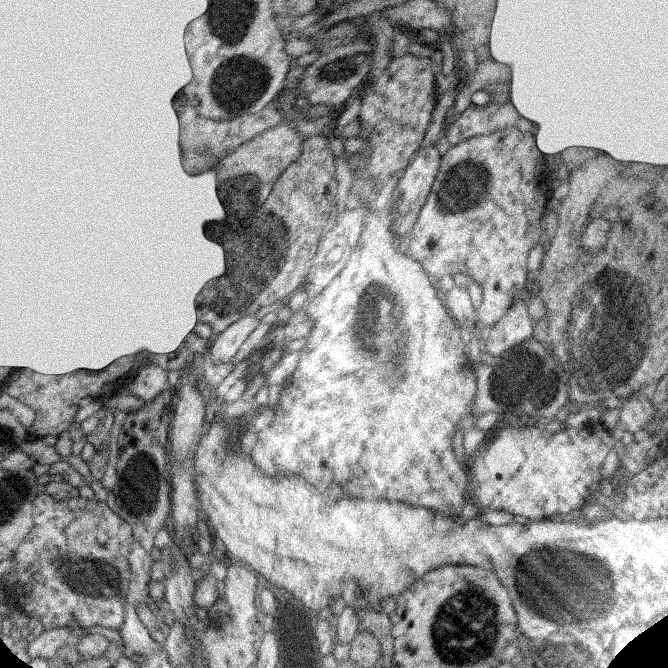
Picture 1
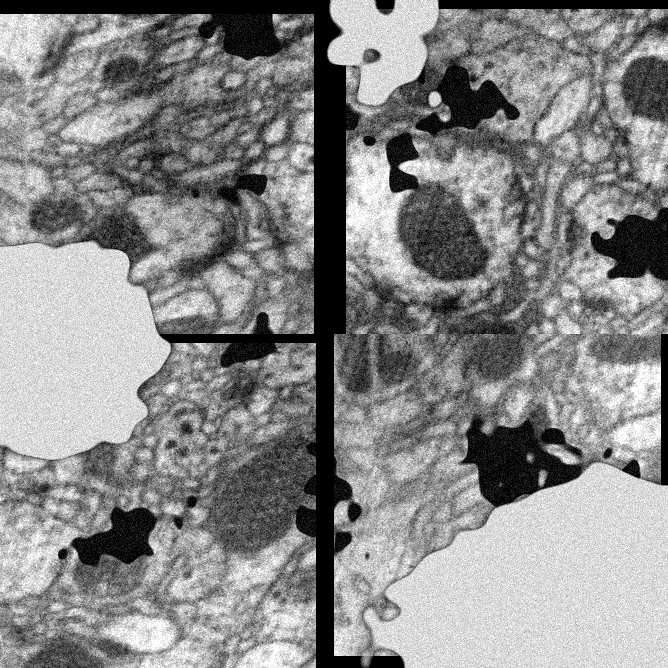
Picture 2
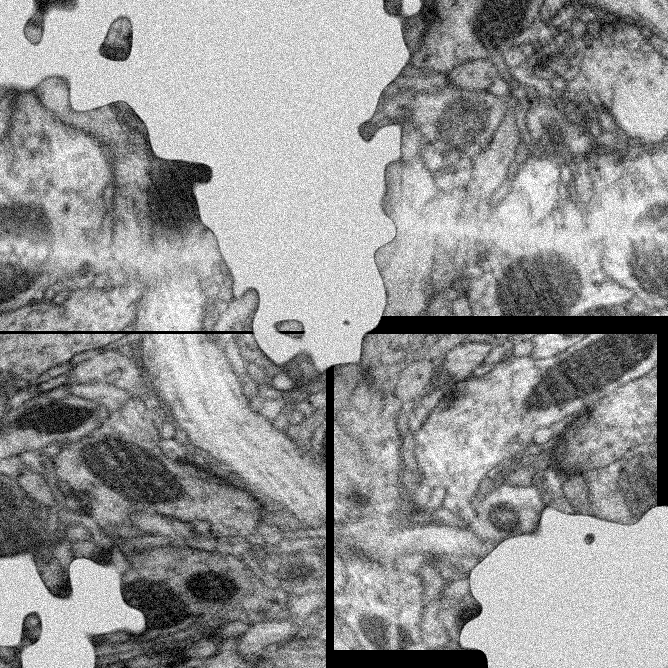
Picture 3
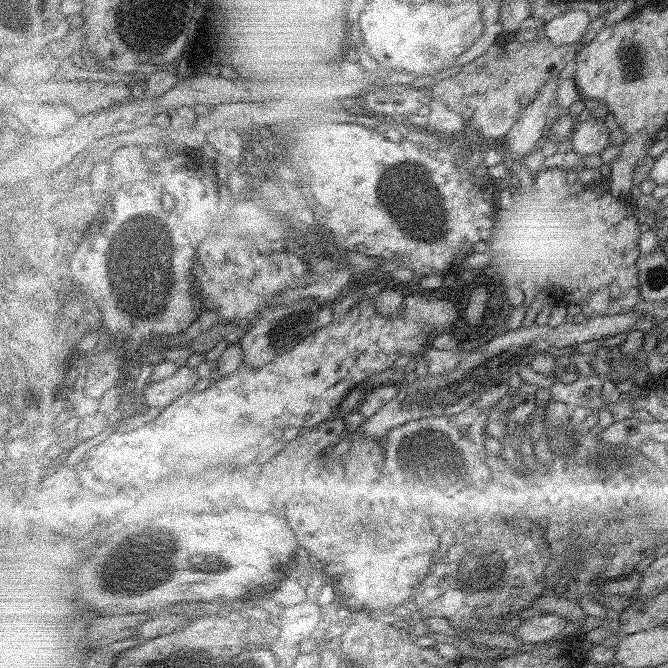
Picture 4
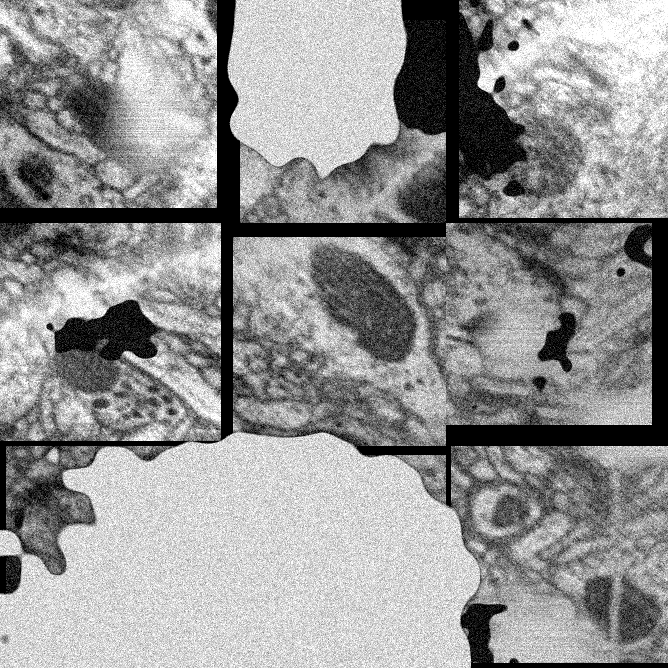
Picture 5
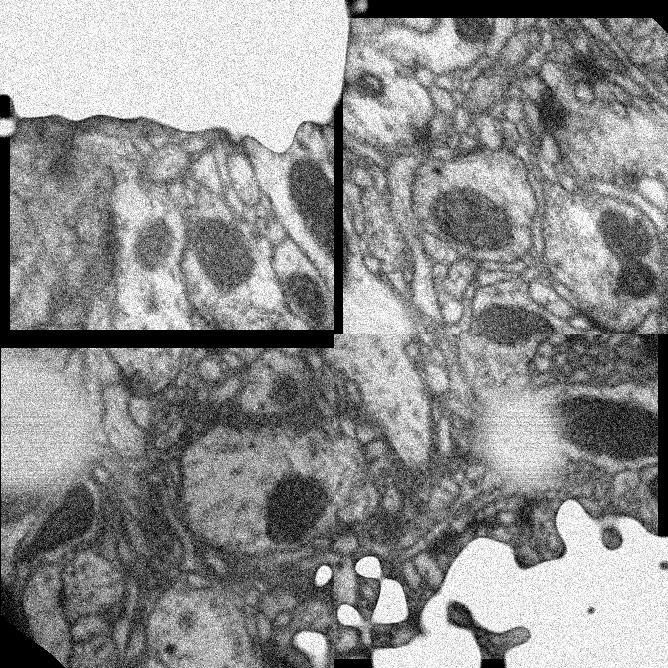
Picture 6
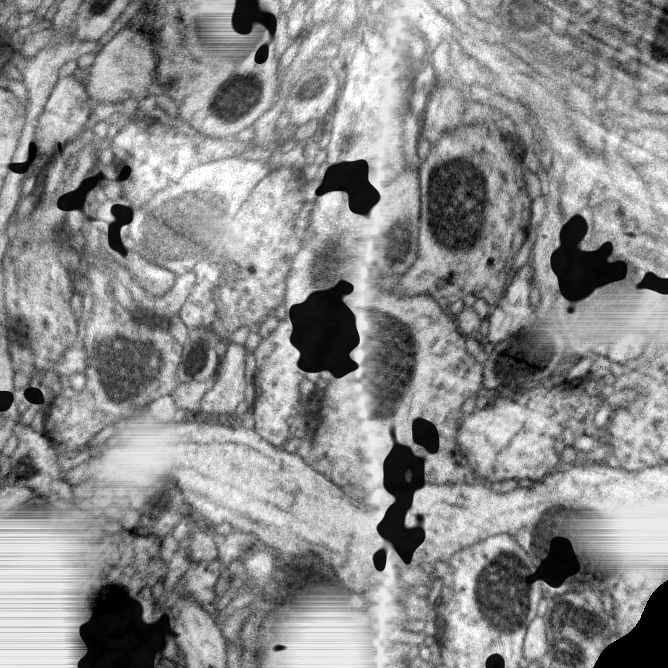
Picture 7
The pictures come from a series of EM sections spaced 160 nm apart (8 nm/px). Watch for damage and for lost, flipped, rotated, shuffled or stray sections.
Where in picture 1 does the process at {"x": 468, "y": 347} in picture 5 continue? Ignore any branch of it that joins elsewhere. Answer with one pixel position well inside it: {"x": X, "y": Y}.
{"x": 410, "y": 191}

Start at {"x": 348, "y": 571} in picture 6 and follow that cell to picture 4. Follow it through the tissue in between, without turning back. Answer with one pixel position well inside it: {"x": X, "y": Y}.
{"x": 526, "y": 137}

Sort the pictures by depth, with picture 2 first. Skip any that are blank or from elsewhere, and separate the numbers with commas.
2, 4, 6, 3, 7, 1, 5

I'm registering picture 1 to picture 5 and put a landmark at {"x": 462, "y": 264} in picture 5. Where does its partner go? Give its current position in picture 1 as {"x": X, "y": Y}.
{"x": 489, "y": 246}

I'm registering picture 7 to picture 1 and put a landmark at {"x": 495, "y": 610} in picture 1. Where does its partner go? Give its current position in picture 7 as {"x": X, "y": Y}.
{"x": 521, "y": 573}

